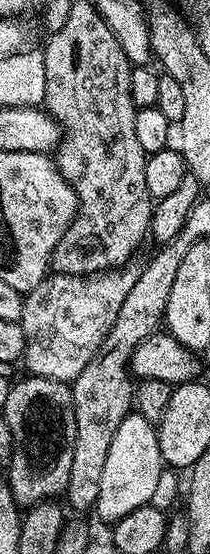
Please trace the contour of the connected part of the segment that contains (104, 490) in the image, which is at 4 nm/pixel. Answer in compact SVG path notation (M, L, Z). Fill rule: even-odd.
M131 412L123 424L119 424L115 440L111 440L111 448L107 451L107 464L103 467L103 481L99 484L95 514L108 524L114 524L140 506L152 503L161 486L161 470L163 463L156 425L143 420L141 414Z

